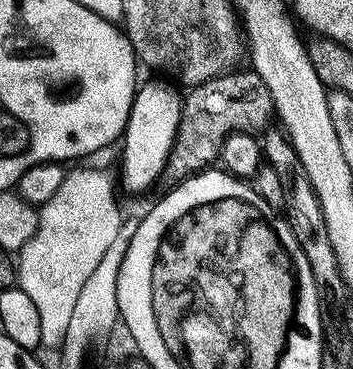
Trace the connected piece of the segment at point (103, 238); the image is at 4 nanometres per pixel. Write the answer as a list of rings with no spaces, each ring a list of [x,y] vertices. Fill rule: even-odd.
[[[71,169],[61,191],[39,209],[39,230],[17,257],[17,285],[33,299],[41,314],[42,348],[58,350],[69,332],[73,311],[85,283],[100,266],[105,251],[115,242],[124,214],[115,202],[117,177],[111,173],[90,173]]]

